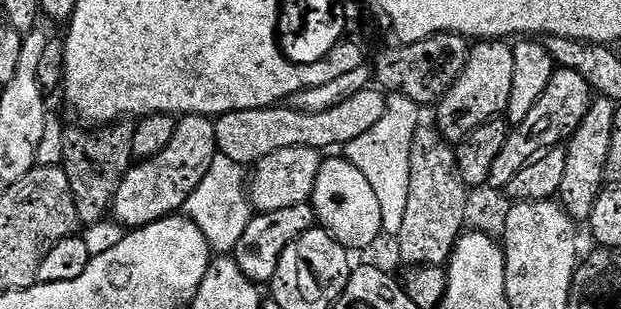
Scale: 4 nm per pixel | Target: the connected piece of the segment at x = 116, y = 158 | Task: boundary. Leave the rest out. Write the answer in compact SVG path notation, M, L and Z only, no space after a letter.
M124 119L94 131L78 128L69 130L63 137L61 167L65 175L69 175L69 187L73 187L79 220L84 226L89 226L104 220L112 212L117 191L136 160L133 155L135 126Z

